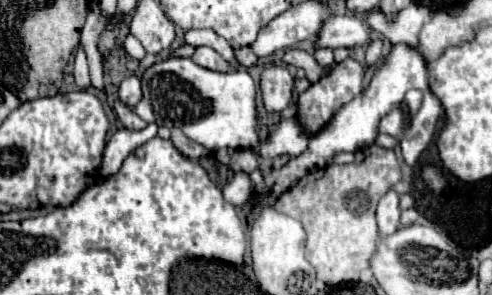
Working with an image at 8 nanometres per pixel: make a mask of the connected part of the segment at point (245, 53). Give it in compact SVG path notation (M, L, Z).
M242 46L242 48L238 48L238 50L234 50L234 56L236 56L236 60L242 64L242 66L246 66L246 68L250 68L250 66L254 66L256 64L256 54L248 48L248 46Z

